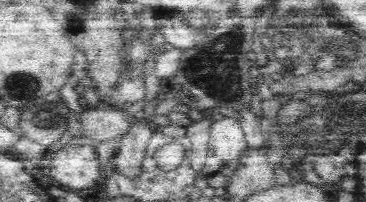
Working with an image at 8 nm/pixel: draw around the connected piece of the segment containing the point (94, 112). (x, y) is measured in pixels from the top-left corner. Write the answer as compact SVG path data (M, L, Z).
M85 109L79 116L79 130L83 138L105 141L118 139L133 121L122 112L105 109Z

